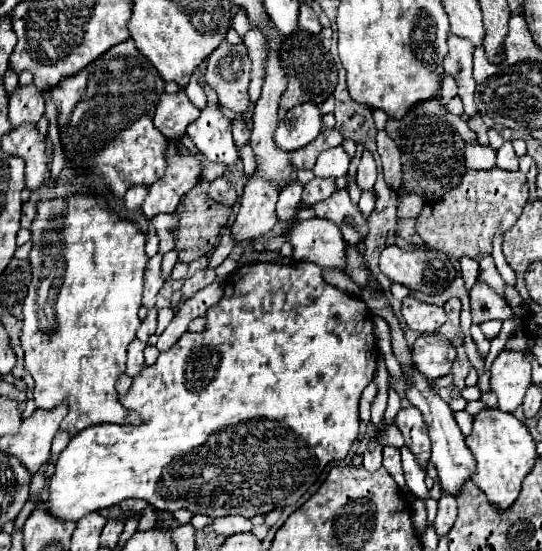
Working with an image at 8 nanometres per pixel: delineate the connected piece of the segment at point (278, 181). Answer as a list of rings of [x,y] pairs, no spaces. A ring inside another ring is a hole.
[[[268,23],[264,27],[264,33],[270,37],[270,59],[266,63],[266,79],[264,79],[264,87],[262,87],[262,95],[256,101],[256,109],[254,109],[254,125],[252,125],[252,137],[250,137],[250,145],[254,149],[256,155],[256,171],[248,177],[244,191],[240,195],[240,207],[236,213],[236,219],[232,223],[232,233],[236,237],[236,241],[244,241],[244,239],[256,239],[260,235],[266,235],[274,223],[278,221],[276,215],[276,199],[278,199],[278,191],[282,187],[282,183],[296,179],[296,169],[290,163],[290,153],[282,151],[276,143],[274,143],[274,129],[278,125],[278,99],[282,95],[282,89],[286,87],[286,77],[284,71],[280,67],[278,61],[278,47],[280,47],[280,35],[278,31],[272,27],[272,23]]]

